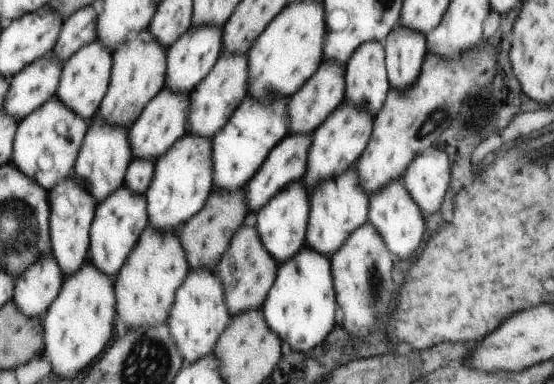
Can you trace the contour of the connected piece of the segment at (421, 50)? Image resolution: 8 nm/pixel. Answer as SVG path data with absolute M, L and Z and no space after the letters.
M404 26L394 27L383 41L387 50L387 78L394 90L406 90L416 82L426 55L424 34Z

